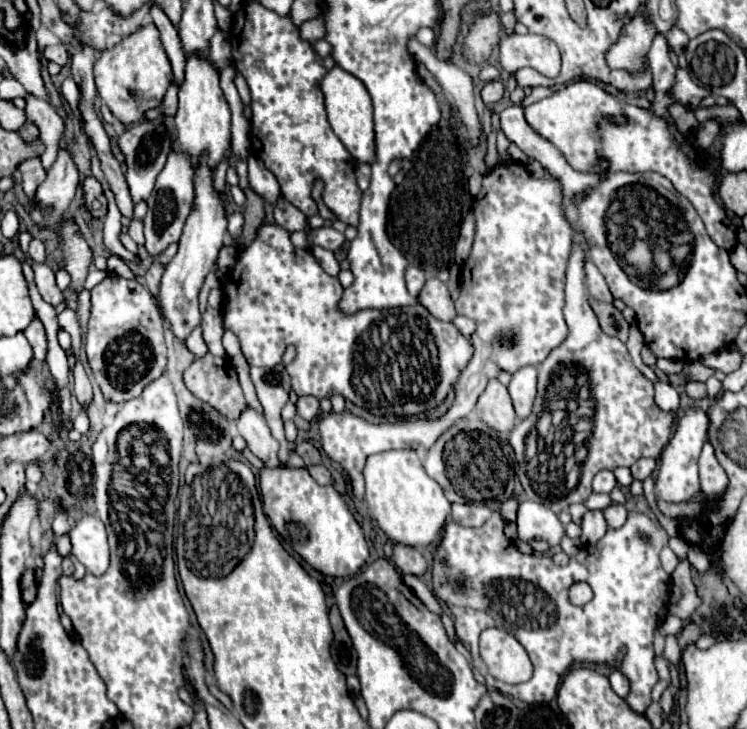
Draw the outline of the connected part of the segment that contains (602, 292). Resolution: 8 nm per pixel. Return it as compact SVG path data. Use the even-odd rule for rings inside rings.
M590 259L584 261L584 271L586 271L586 287L588 287L590 295L594 299L598 299L598 301L612 303L612 293L610 293L608 285L606 285L602 273L596 269L596 265Z

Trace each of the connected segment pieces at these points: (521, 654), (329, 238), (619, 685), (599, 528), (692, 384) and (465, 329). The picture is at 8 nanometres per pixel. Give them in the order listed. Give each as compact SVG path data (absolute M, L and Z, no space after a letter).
M488 627L480 633L480 657L490 675L504 683L524 683L532 677L532 665L526 649L505 629Z
M320 227L320 229L314 229L312 235L310 235L310 241L314 245L320 245L324 249L330 249L330 251L336 251L346 239L344 239L344 233L332 229L332 227Z
M614 669L610 673L610 685L616 691L616 695L620 695L620 697L626 697L630 693L630 681L628 681L628 677L624 673L620 673L618 669Z
M586 511L584 519L582 519L582 535L580 541L584 545L594 545L594 541L602 539L606 533L606 519L602 515L602 511Z
M688 381L686 383L686 391L690 397L694 399L702 399L706 395L706 385L702 381Z
M458 315L454 321L452 321L456 327L458 327L458 331L466 337L466 339L470 339L470 335L474 333L474 321L472 319L468 319L468 317L462 317L462 315Z

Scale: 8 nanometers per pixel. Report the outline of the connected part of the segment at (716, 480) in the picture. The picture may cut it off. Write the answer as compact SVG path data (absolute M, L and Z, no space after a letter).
M708 441L702 447L700 459L698 459L698 473L700 473L700 487L702 487L704 493L708 493L710 497L718 497L718 495L724 493L726 473L718 465L718 461L714 457L714 449L712 449L712 445Z

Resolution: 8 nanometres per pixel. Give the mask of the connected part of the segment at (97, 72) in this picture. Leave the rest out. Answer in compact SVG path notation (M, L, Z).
M150 23L146 27L140 27L136 33L124 37L112 49L102 51L100 59L94 63L94 81L102 101L124 125L142 121L148 109L158 107L168 85L172 83L172 67L164 53L156 25Z

